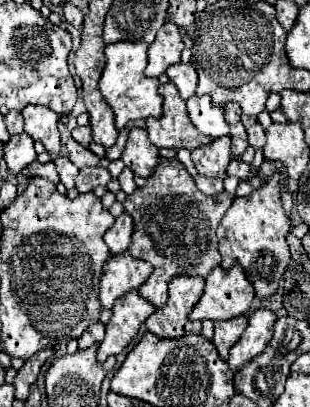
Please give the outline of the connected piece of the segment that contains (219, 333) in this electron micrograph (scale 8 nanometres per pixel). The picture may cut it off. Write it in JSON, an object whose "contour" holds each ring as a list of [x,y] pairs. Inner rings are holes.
{"contour":[[[244,316],[232,318],[228,322],[214,322],[214,346],[218,350],[218,354],[222,356],[222,360],[228,358],[228,350],[236,344],[236,340],[242,336],[242,332],[246,330],[248,320]]]}

